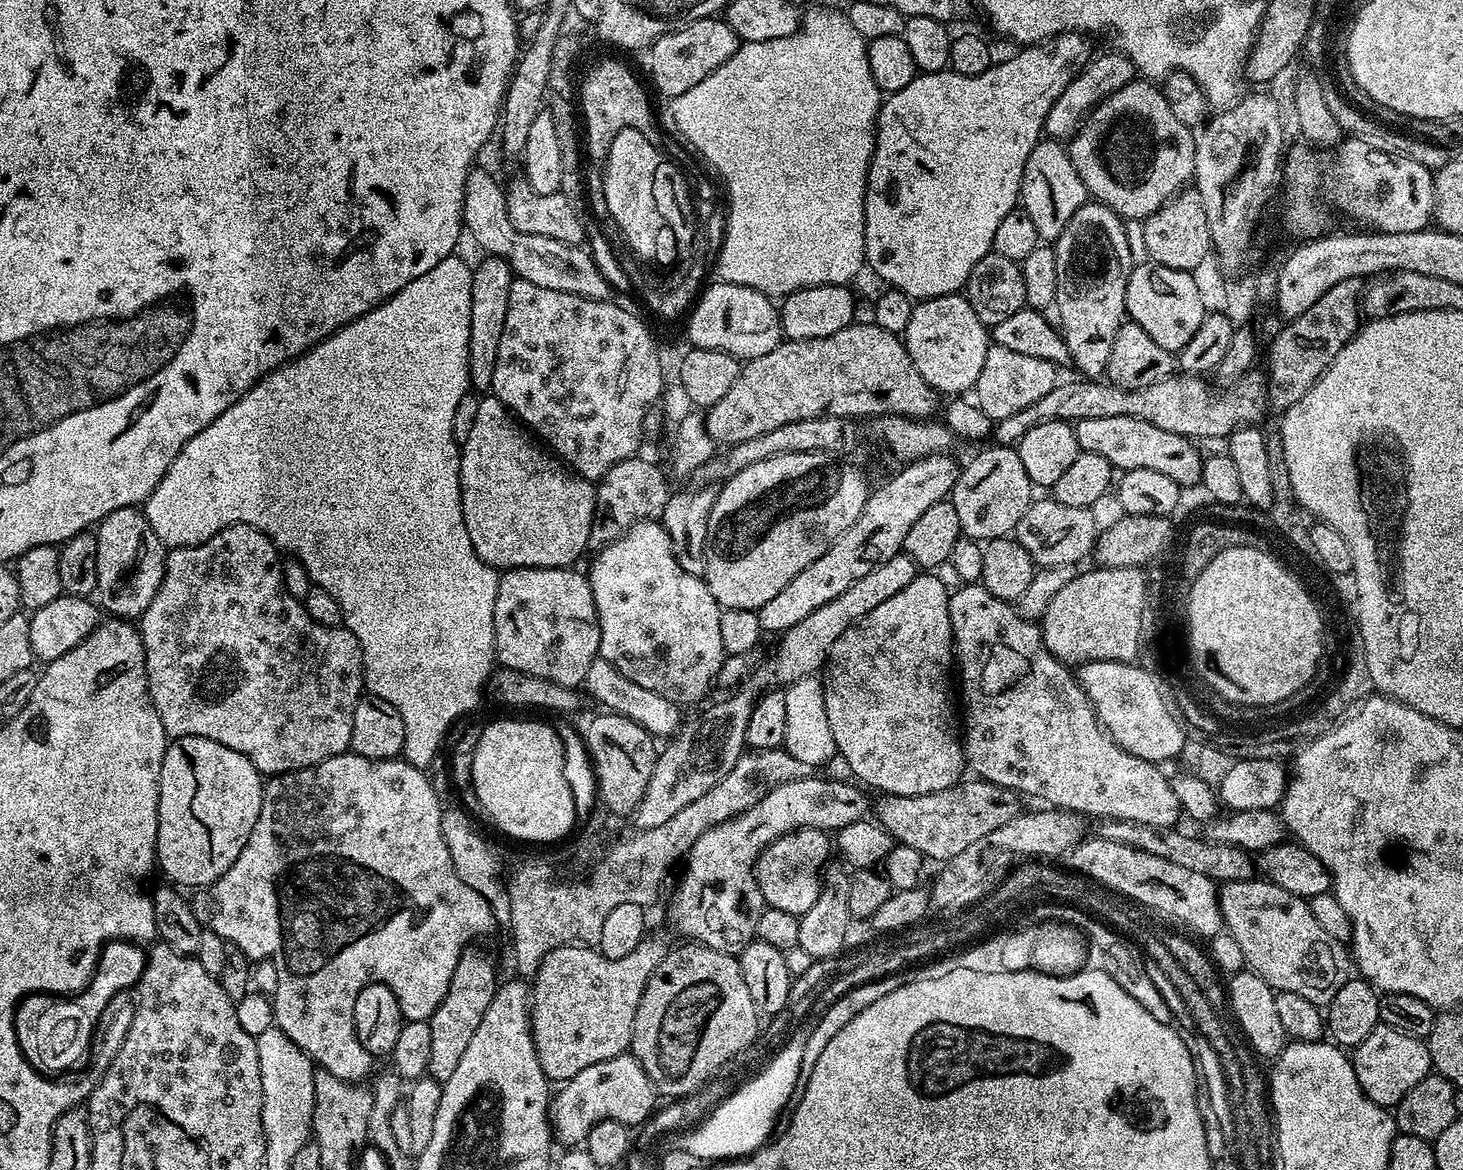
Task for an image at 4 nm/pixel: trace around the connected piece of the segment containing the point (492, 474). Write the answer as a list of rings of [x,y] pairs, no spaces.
[[[491,394],[480,396],[478,415],[474,418],[474,427],[470,430],[466,442],[460,449],[460,493],[462,494],[462,518],[466,522],[466,534],[470,534],[470,542],[474,542],[474,550],[478,554],[478,558],[485,560],[491,568],[497,570],[507,570],[509,568],[567,568],[577,563],[575,560],[587,550],[588,544],[590,545],[592,540],[592,522],[596,518],[596,489],[593,481],[584,479],[583,476],[565,467],[559,459],[549,455],[521,427],[516,417],[509,412],[508,407],[497,396]]]

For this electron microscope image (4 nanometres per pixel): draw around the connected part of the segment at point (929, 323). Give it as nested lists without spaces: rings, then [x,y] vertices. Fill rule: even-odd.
[[[960,294],[935,296],[921,300],[910,314],[910,322],[902,333],[902,343],[910,358],[937,393],[964,394],[975,389],[978,374],[982,374],[982,362],[986,362],[986,350],[990,346],[990,332],[979,320],[967,298]]]

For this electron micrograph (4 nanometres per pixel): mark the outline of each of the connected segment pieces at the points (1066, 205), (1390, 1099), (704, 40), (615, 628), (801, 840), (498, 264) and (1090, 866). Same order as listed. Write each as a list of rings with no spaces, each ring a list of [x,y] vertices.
[[[1048,138],[1041,139],[1040,143],[1030,150],[1030,158],[1026,158],[1026,170],[1022,174],[1019,203],[1026,214],[1034,221],[1041,241],[1055,242],[1066,230],[1070,218],[1082,207],[1089,203],[1088,188],[1082,182],[1074,162],[1070,158],[1067,147],[1062,143],[1055,144]]]
[[[1381,1023],[1362,1038],[1350,1059],[1364,1093],[1381,1108],[1389,1110],[1395,1109],[1397,1102],[1432,1072],[1428,1045],[1424,1040],[1410,1038],[1410,1034],[1402,1034],[1402,1030]]]
[[[720,18],[696,20],[684,28],[667,32],[650,46],[652,80],[658,91],[668,92],[667,94],[690,90],[692,84],[702,82],[702,78],[714,74],[718,66],[722,66],[732,57],[733,52],[738,51],[741,43],[741,40],[732,34],[732,29]]]
[[[654,520],[640,521],[639,524],[623,532],[618,539],[607,541],[601,548],[604,549],[592,560],[592,569],[587,569],[586,572],[594,594],[596,613],[600,619],[600,656],[609,660],[614,666],[618,666],[618,670],[622,670],[622,674],[626,674],[630,682],[638,682],[638,686],[646,686],[646,690],[654,690],[654,694],[662,694],[662,698],[670,702],[681,706],[698,703],[711,688],[714,688],[716,675],[726,655],[722,646],[722,630],[718,627],[722,606],[716,601],[714,594],[710,594],[708,581],[694,574],[686,574],[686,570],[682,570],[672,549],[670,534],[664,529],[663,524]]]
[[[797,828],[794,832],[779,836],[760,855],[754,869],[754,884],[760,887],[765,900],[763,903],[767,907],[802,917],[810,906],[814,906],[814,898],[818,898],[820,893],[822,873],[829,863],[828,836],[827,831],[819,828]]]
[[[485,255],[483,259],[480,265],[472,268],[472,299],[468,301],[468,383],[480,394],[487,393],[494,382],[494,366],[498,362],[498,346],[506,326],[506,306],[514,279],[512,267],[500,256]]]
[[[1099,838],[1081,839],[1072,849],[1070,859],[1073,873],[1095,881],[1145,909],[1153,908],[1154,911],[1185,924],[1190,931],[1197,932],[1192,933],[1197,937],[1211,938],[1222,930],[1218,884],[1217,881],[1206,878],[1206,874],[1194,874],[1194,870],[1186,870],[1186,866],[1177,866],[1174,862],[1166,862],[1166,858],[1158,858],[1158,854],[1146,854],[1125,844]]]

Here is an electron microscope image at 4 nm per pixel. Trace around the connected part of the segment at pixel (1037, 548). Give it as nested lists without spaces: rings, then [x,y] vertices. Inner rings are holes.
[[[1051,498],[1033,499],[1032,504],[1022,514],[1014,536],[1026,548],[1027,554],[1036,566],[1040,568],[1053,568],[1067,564],[1079,565],[1083,556],[1093,555],[1098,529],[1094,522],[1094,514],[1082,506],[1062,506],[1062,502]]]

